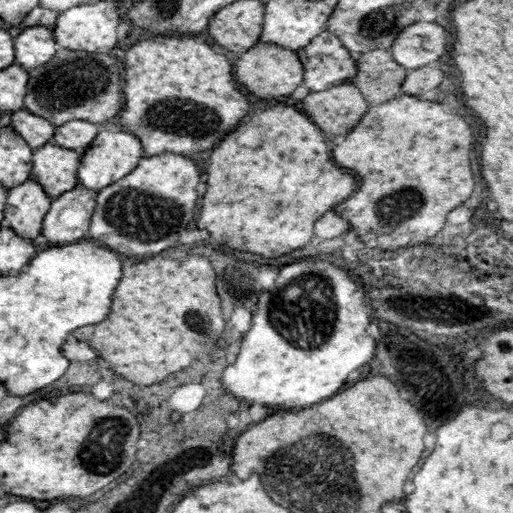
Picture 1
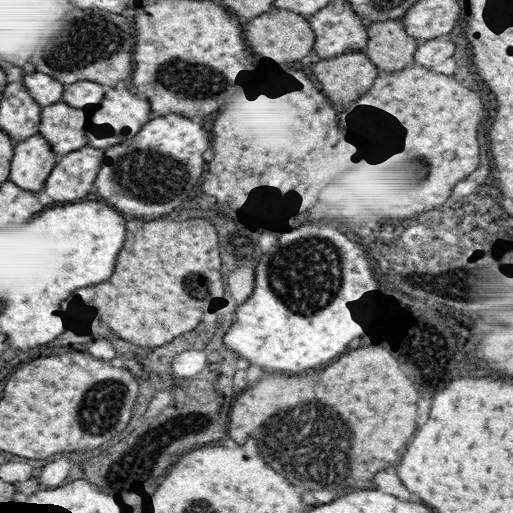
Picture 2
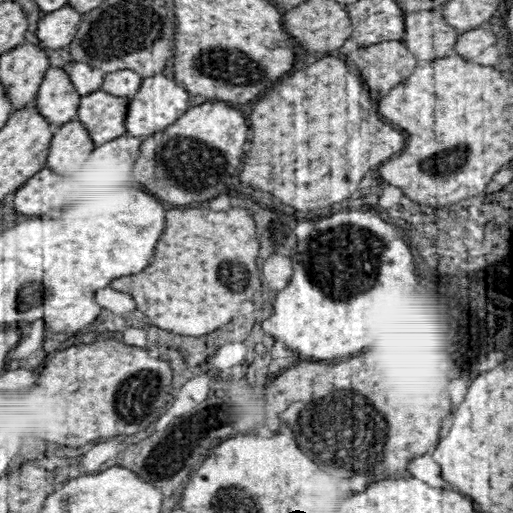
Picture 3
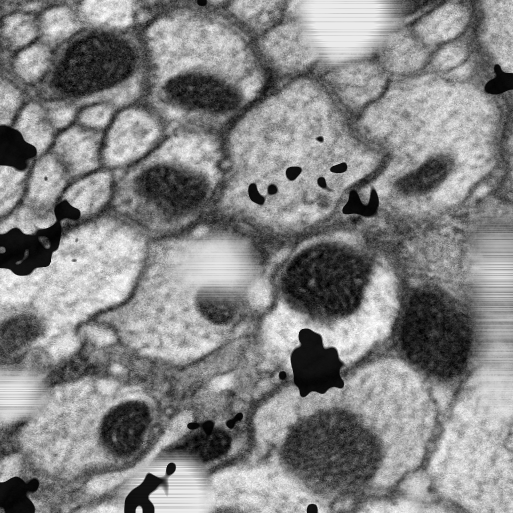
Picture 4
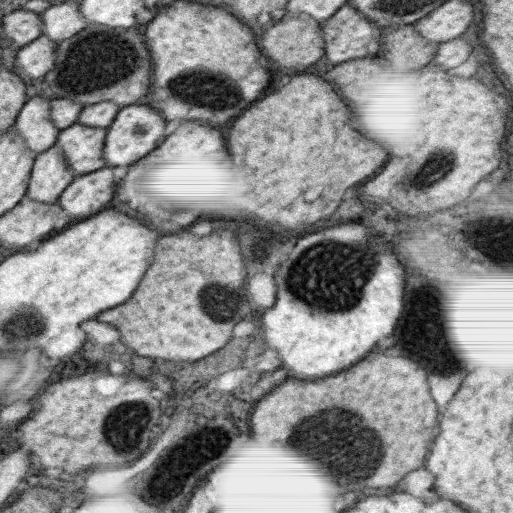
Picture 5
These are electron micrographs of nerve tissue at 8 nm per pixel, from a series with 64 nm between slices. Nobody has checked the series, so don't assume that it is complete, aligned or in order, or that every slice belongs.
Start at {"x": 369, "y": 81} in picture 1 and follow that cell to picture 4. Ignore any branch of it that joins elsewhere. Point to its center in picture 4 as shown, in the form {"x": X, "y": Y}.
{"x": 401, "y": 54}

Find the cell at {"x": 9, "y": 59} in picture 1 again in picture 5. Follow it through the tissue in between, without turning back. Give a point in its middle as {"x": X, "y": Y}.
{"x": 22, "y": 26}

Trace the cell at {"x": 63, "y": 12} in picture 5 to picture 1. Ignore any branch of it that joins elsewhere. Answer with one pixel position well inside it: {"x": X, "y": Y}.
{"x": 34, "y": 46}

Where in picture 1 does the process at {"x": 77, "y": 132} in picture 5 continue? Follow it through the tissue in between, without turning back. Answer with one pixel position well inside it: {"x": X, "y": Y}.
{"x": 55, "y": 168}

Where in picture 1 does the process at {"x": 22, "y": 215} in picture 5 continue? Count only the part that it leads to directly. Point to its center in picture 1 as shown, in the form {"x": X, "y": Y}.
{"x": 5, "y": 253}

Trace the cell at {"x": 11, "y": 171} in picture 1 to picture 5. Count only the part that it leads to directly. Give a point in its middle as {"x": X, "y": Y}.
{"x": 39, "y": 132}

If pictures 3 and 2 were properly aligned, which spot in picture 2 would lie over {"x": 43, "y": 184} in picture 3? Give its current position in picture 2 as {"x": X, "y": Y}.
{"x": 9, "y": 193}

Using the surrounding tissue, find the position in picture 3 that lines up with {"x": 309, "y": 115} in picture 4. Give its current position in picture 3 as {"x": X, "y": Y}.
{"x": 338, "y": 90}

